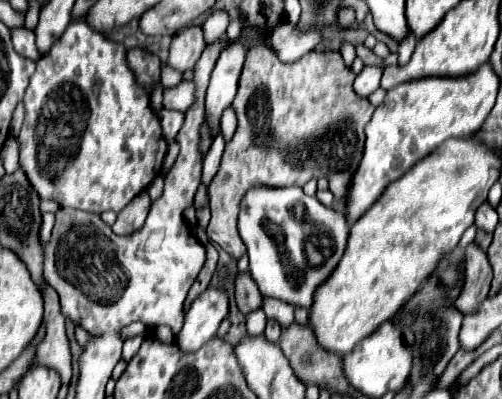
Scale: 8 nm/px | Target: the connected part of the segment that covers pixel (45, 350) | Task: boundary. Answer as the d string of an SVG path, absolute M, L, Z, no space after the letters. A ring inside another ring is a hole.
M43 286L45 340L37 346L35 366L49 366L57 372L71 372L71 352L65 334L65 317L61 314L59 296L51 286Z

